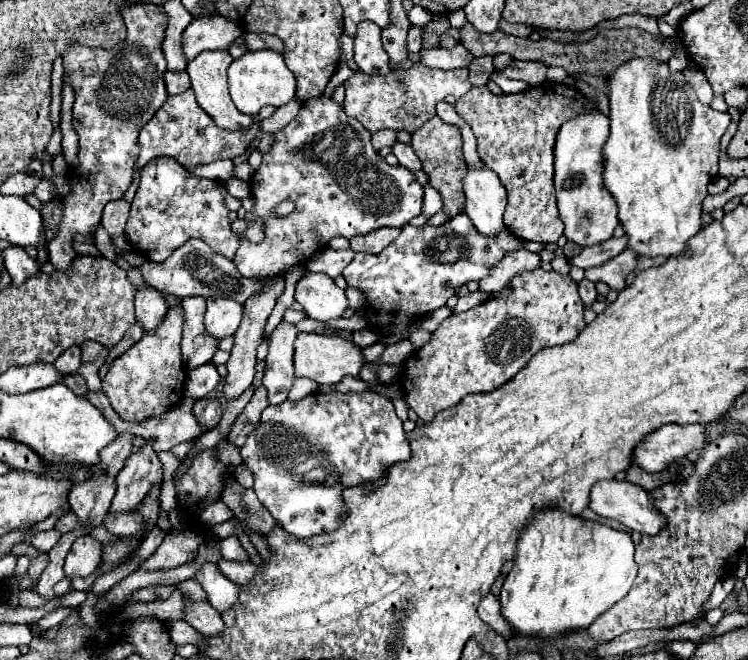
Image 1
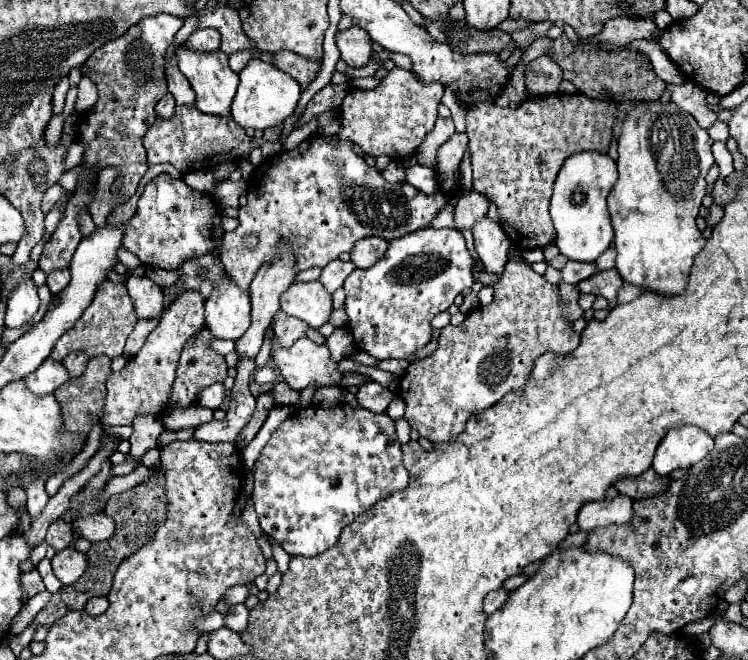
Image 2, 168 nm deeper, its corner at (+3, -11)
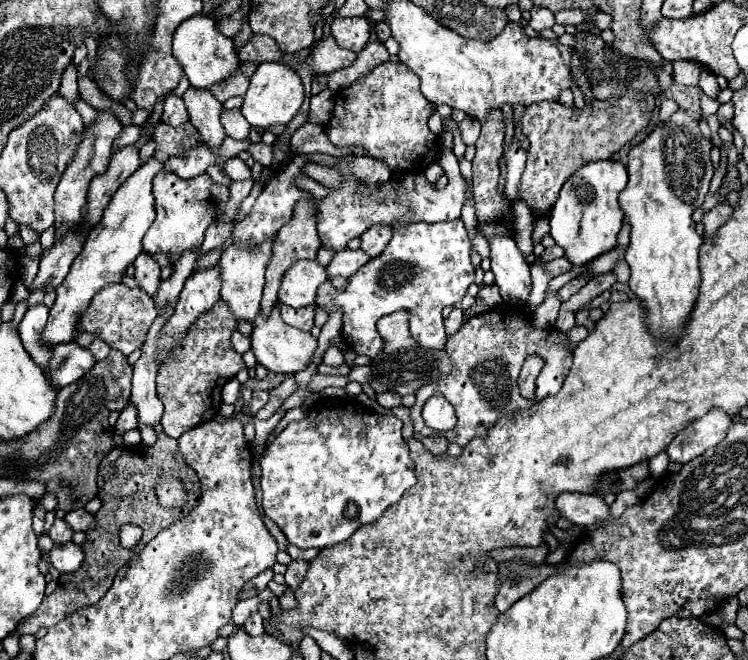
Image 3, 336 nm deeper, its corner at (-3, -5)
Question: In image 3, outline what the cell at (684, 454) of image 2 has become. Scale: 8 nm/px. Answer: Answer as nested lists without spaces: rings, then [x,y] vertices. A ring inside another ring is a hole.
[[[710,409],[708,415],[688,423],[680,433],[676,433],[666,451],[672,461],[688,463],[706,449],[718,445],[726,437],[732,423],[732,417],[728,417],[722,409]]]

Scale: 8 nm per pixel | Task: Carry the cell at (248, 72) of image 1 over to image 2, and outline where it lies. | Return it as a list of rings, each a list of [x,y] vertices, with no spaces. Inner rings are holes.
[[[252,59],[242,71],[240,71],[240,85],[238,85],[238,93],[232,101],[232,119],[248,129],[268,129],[274,127],[276,123],[284,121],[286,117],[290,117],[296,109],[296,103],[300,99],[300,85],[298,81],[294,81],[290,75],[286,75],[284,71],[276,69],[272,63],[266,63],[262,59]]]

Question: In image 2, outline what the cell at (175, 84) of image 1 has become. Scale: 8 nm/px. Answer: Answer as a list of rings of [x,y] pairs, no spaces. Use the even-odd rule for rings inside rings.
[[[166,93],[160,101],[158,101],[158,105],[156,105],[156,115],[158,117],[172,117],[174,115],[174,107],[176,107],[176,101],[174,101],[174,97],[170,95],[170,93]]]

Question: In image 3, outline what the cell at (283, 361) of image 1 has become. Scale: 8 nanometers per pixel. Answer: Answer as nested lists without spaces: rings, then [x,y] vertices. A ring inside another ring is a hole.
[[[282,305],[282,319],[300,331],[310,331],[314,325],[314,309],[314,305],[308,309],[292,309],[288,305]]]

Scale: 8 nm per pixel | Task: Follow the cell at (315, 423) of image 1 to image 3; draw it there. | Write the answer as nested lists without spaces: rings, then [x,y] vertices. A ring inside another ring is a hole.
[[[324,399],[320,405],[314,405],[308,413],[306,419],[298,421],[298,423],[290,423],[284,431],[280,431],[272,443],[266,447],[264,455],[260,457],[260,465],[262,465],[262,493],[264,493],[264,511],[266,515],[280,527],[280,531],[286,535],[286,539],[300,547],[300,549],[308,549],[308,547],[318,547],[318,549],[324,549],[324,547],[330,547],[330,545],[336,545],[340,541],[346,541],[356,529],[360,529],[362,525],[366,523],[372,523],[376,519],[380,519],[380,515],[390,507],[394,505],[396,501],[400,501],[400,497],[404,495],[404,491],[408,491],[412,485],[416,485],[416,475],[414,475],[414,461],[410,459],[408,455],[408,445],[406,441],[402,439],[402,421],[394,415],[380,415],[380,413],[374,413],[374,411],[368,411],[366,407],[362,407],[358,403],[350,403],[350,401],[342,401],[340,403],[336,399]]]

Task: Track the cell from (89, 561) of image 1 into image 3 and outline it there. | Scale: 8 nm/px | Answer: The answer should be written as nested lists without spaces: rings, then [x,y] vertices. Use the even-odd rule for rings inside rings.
[[[76,543],[54,545],[54,549],[50,551],[50,561],[60,573],[74,573],[82,565],[84,553],[80,551],[80,545]]]

